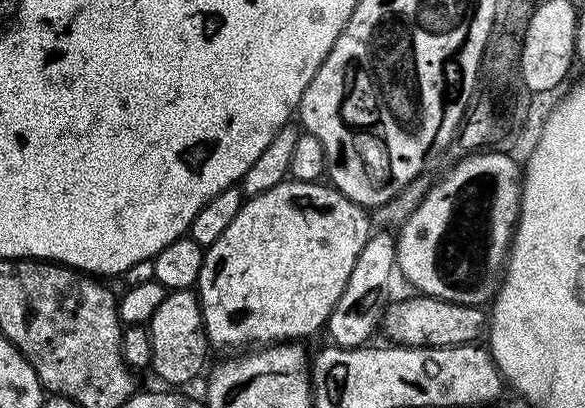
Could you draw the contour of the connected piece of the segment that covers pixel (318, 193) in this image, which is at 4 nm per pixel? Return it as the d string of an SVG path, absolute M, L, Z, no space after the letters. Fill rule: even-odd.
M291 178L285 183L268 189L268 193L260 193L247 198L242 204L240 213L236 213L236 218L232 220L232 225L228 225L228 229L224 229L224 234L212 246L205 248L204 265L200 265L200 277L196 284L196 290L202 306L207 344L211 348L242 347L238 349L250 349L255 345L302 341L305 340L305 335L314 335L321 327L323 330L330 322L330 315L334 312L336 301L340 301L340 293L344 293L344 285L348 285L348 277L352 277L352 265L356 265L356 257L360 257L360 249L364 249L371 234L371 216L368 214L367 208L348 201L348 197L344 197L332 185L327 185L322 181L305 183Z

